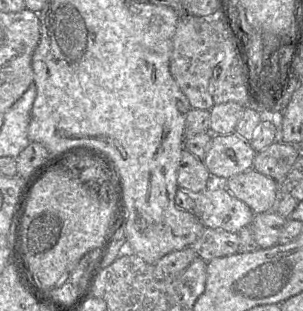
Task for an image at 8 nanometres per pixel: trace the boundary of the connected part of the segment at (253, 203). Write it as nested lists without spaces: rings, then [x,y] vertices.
[[[253,168],[229,178],[224,186],[255,214],[273,210],[280,197],[277,181]]]

